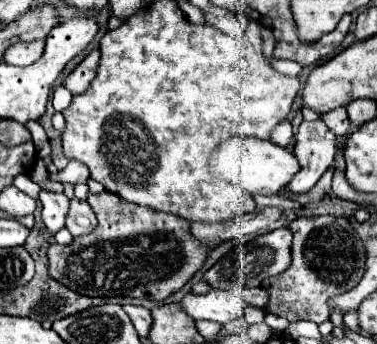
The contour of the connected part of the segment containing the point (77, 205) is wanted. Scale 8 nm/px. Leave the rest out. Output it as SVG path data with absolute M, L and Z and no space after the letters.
M71 199L71 209L67 215L67 229L73 237L79 235L87 235L97 227L97 217L93 213L93 209L89 207L87 201L81 199Z

